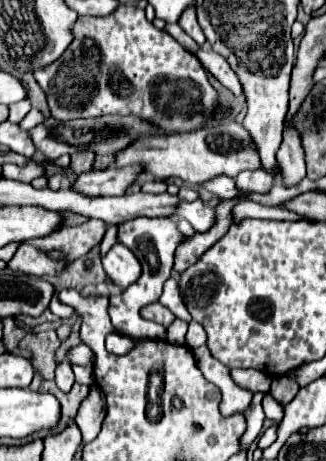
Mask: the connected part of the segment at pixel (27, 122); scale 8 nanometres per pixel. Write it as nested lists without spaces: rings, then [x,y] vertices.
[[[32,108],[32,110],[18,122],[18,126],[20,126],[22,130],[28,130],[28,128],[34,128],[36,124],[40,124],[40,120],[44,120],[44,116],[40,114],[40,110]]]

